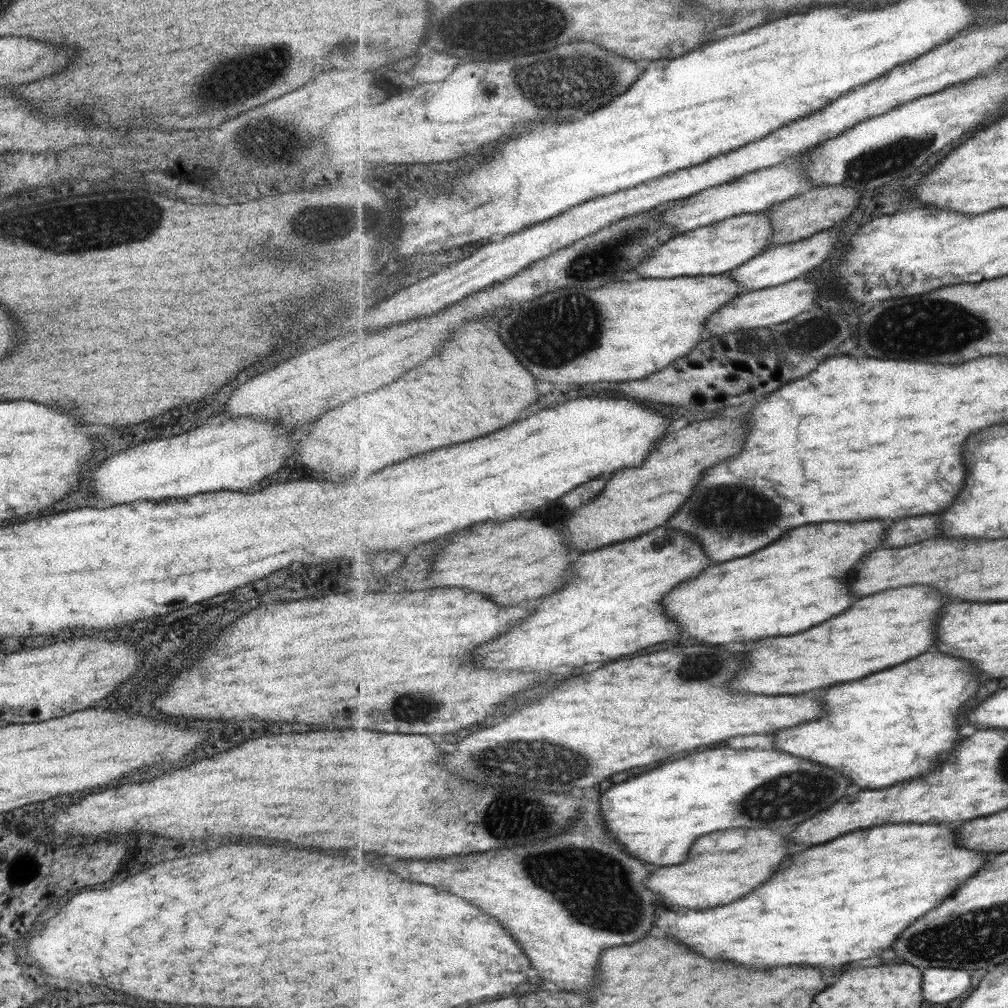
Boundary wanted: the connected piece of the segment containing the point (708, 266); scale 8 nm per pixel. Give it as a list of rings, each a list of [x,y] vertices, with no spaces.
[[[757,213],[754,215],[739,215],[727,218],[727,220],[698,228],[683,234],[677,234],[675,238],[671,238],[669,242],[665,242],[661,248],[657,248],[653,252],[654,256],[647,258],[643,265],[635,268],[643,274],[642,278],[654,279],[674,279],[682,276],[703,276],[703,275],[722,275],[735,270],[735,268],[743,267],[743,264],[757,257],[761,252],[769,247],[769,242],[773,238],[773,223],[771,217],[765,213]]]

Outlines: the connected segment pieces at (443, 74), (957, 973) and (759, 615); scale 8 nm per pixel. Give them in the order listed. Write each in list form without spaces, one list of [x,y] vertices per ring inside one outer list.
[[[429,52],[429,56],[420,58],[408,72],[411,72],[411,77],[419,82],[443,82],[459,64],[461,58],[443,52]]]
[[[927,968],[925,970],[925,998],[935,1004],[951,1002],[971,988],[971,976],[965,970]]]
[[[859,522],[859,524],[811,524],[787,532],[787,538],[763,548],[755,556],[731,560],[721,566],[709,568],[709,572],[697,576],[695,580],[681,584],[667,596],[667,610],[681,624],[681,634],[689,634],[699,642],[707,644],[731,644],[749,642],[769,636],[791,636],[805,632],[807,628],[819,626],[847,608],[851,608],[859,598],[849,590],[851,574],[867,552],[879,548],[885,536],[885,526],[881,522]]]

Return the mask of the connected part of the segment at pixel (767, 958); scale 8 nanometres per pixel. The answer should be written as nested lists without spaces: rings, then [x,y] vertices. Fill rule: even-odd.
[[[889,824],[889,826],[879,826],[879,828],[871,828],[871,830],[859,830],[859,832],[851,832],[851,836],[843,836],[839,840],[833,840],[831,844],[825,846],[815,846],[803,854],[795,854],[793,860],[787,860],[787,864],[783,864],[783,868],[767,882],[763,884],[763,888],[751,892],[751,896],[729,904],[729,906],[717,906],[717,908],[709,908],[709,910],[687,910],[681,906],[661,906],[659,908],[659,928],[667,928],[667,932],[671,932],[671,936],[675,936],[677,940],[683,940],[685,944],[691,944],[691,948],[695,948],[697,952],[703,952],[703,956],[711,956],[711,958],[723,958],[723,960],[733,960],[733,962],[741,962],[747,966],[755,966],[755,968],[775,968],[775,966],[791,966],[791,964],[803,964],[803,966],[843,966],[855,960],[865,960],[871,956],[881,956],[883,950],[889,950],[899,934],[903,934],[907,930],[907,926],[911,926],[915,920],[923,918],[927,912],[931,912],[933,908],[937,908],[945,898],[949,898],[955,888],[959,888],[961,884],[965,884],[971,876],[975,876],[985,864],[989,862],[987,854],[975,852],[975,850],[967,850],[957,846],[957,830],[951,826],[939,826],[939,824]]]

